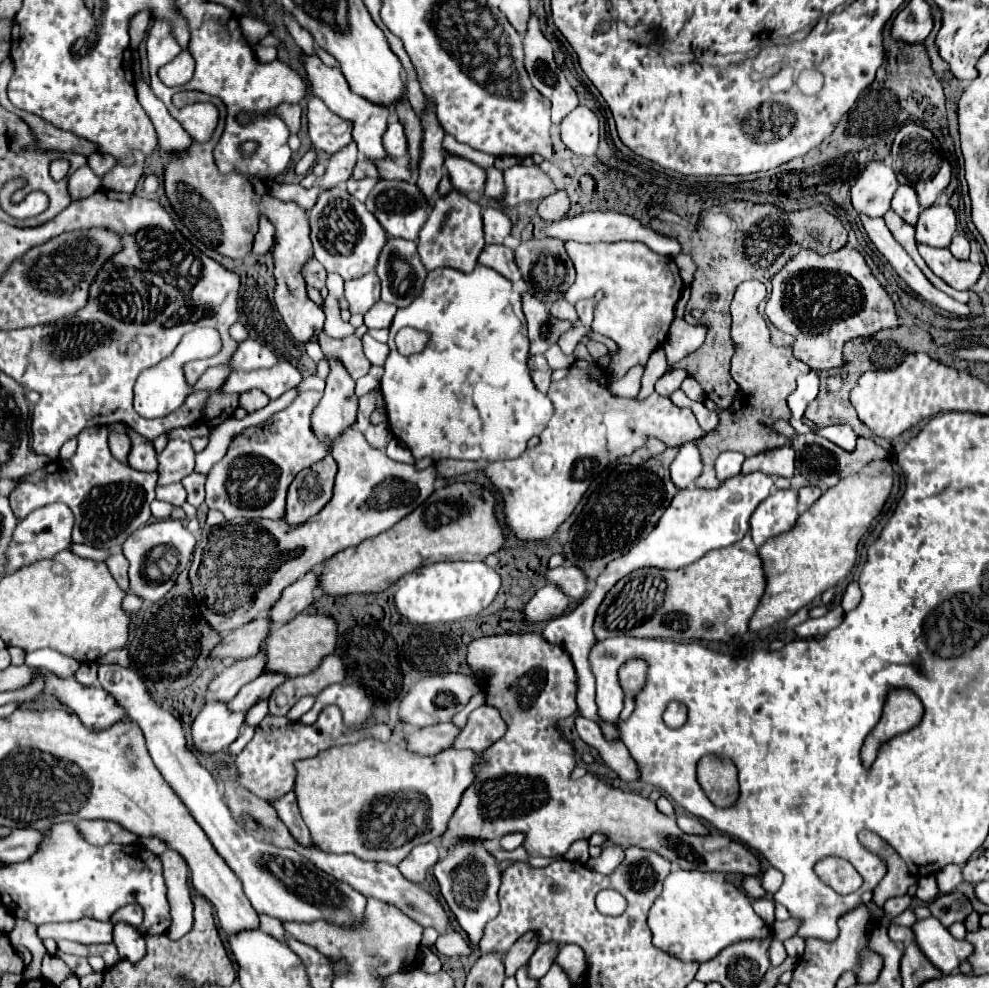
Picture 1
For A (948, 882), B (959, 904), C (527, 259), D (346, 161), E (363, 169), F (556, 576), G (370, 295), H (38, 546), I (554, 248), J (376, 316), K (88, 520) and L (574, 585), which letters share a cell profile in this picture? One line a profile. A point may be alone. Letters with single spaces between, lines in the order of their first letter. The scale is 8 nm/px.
A
B
C I
D
E
F L
G
H
J
K

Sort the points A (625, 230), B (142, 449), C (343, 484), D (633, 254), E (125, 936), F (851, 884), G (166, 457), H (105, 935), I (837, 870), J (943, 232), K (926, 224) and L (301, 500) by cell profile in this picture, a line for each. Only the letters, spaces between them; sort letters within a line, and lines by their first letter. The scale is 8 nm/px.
A
B
C
D
E
F I
G
H
J K
L

